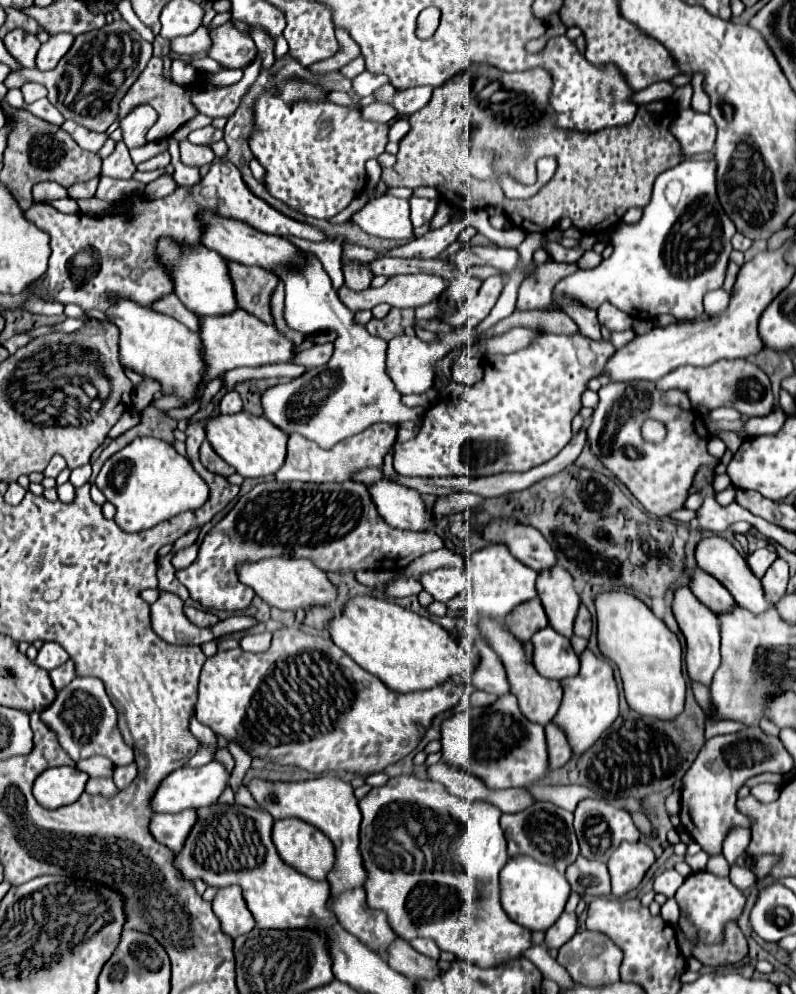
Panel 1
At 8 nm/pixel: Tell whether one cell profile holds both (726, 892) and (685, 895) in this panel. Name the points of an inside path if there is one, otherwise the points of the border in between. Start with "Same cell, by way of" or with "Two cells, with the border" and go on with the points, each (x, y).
Same cell, by way of (711, 893)

